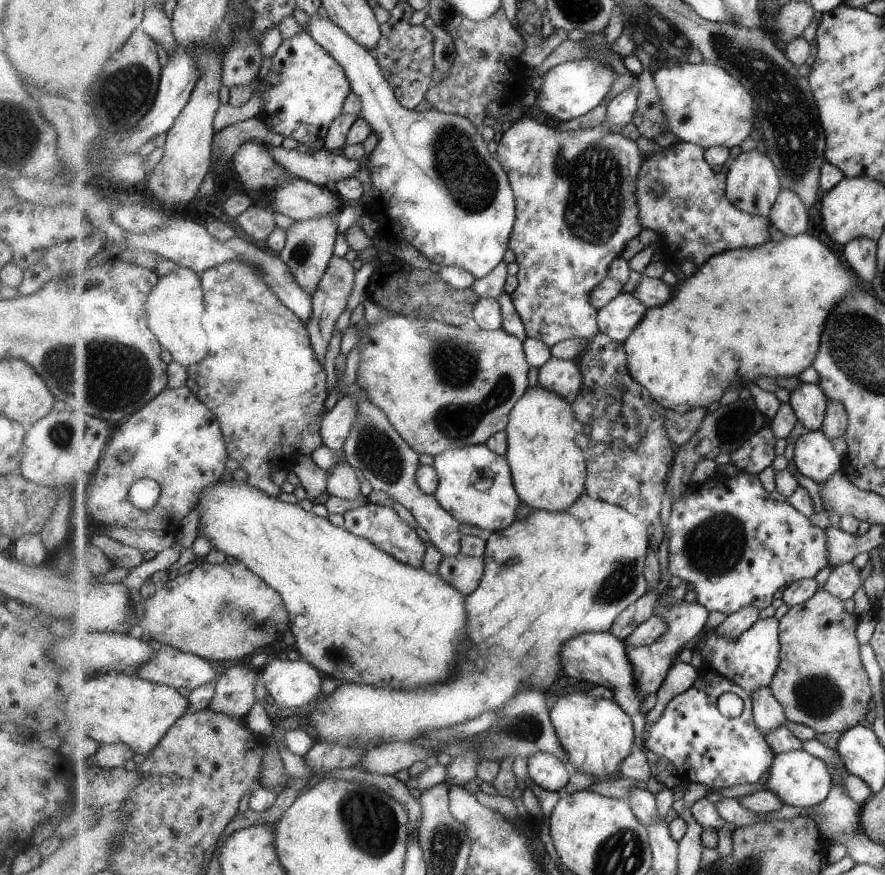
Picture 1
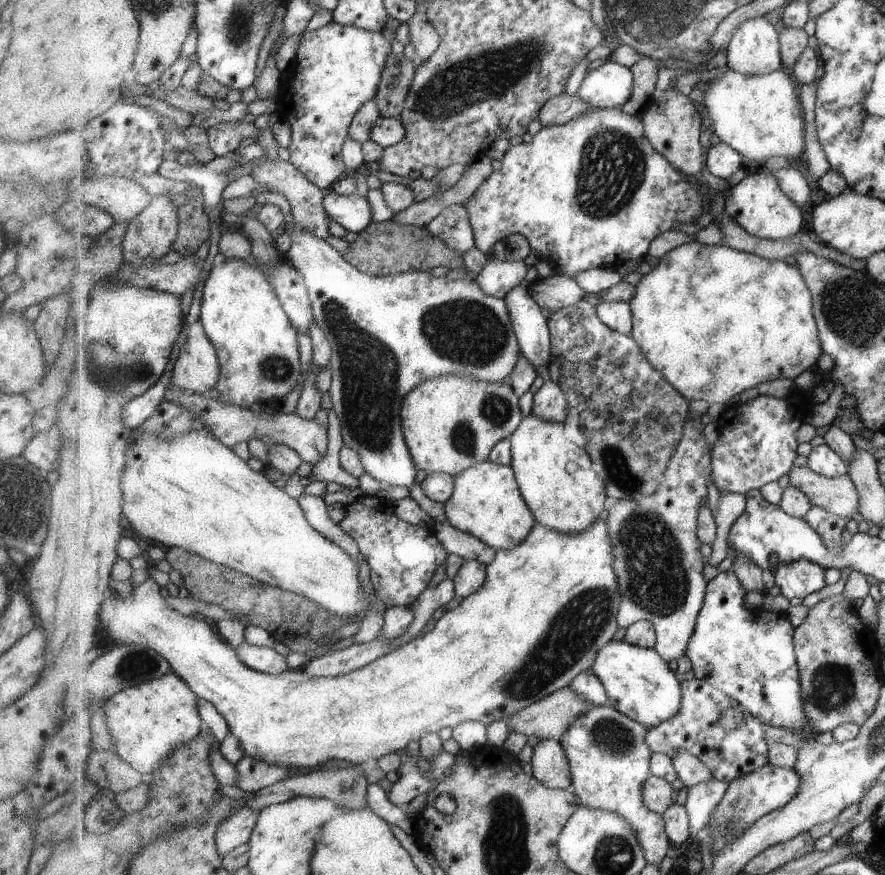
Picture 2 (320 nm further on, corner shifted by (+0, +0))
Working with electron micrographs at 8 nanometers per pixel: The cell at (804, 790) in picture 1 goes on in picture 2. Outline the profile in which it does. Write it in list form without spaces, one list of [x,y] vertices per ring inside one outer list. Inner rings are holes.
[[[770,763],[747,776],[733,780],[729,783],[721,804],[713,812],[709,826],[701,830],[695,838],[699,842],[699,848],[703,846],[705,838],[711,838],[713,853],[721,852],[733,838],[739,838],[759,818],[790,804],[791,800],[798,796],[801,784],[801,776],[795,768],[782,768]]]

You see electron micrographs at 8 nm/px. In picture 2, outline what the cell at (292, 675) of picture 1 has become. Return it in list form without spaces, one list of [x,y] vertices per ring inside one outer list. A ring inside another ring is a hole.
[[[245,642],[241,648],[236,649],[236,652],[246,666],[265,674],[271,674],[271,676],[279,676],[279,674],[292,669],[287,664],[287,658],[281,656],[273,648],[265,648],[265,646],[251,645]]]

